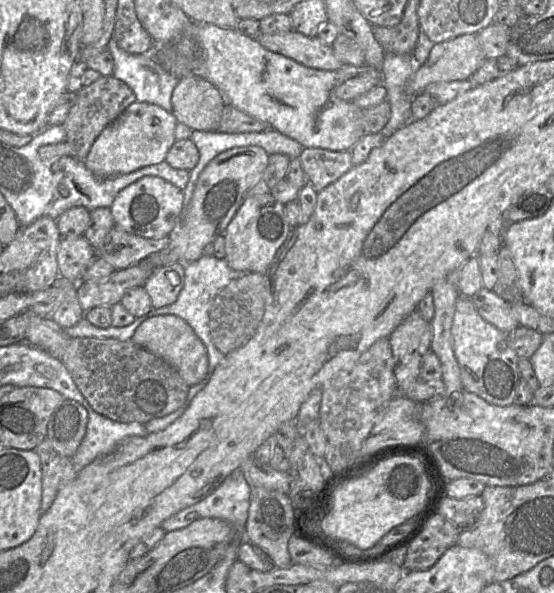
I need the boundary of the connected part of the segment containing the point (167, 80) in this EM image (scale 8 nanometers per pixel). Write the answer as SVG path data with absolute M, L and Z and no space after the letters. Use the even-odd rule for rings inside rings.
M114 32L112 38L108 43L107 49L113 56L115 78L125 82L134 92L136 101L147 102L158 105L168 112L172 112L172 93L179 79L163 68L153 57L152 54L141 53L132 54L121 49L114 38Z

